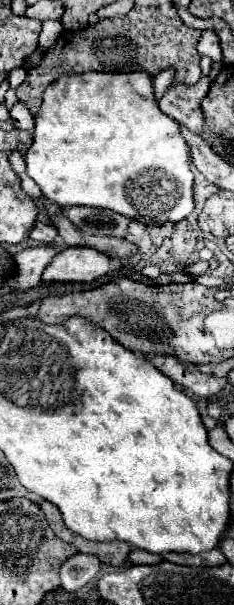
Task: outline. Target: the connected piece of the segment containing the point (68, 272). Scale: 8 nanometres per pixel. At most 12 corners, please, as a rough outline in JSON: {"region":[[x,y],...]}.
{"region":[[66,247],[42,281],[94,281],[110,257],[88,247]]}

